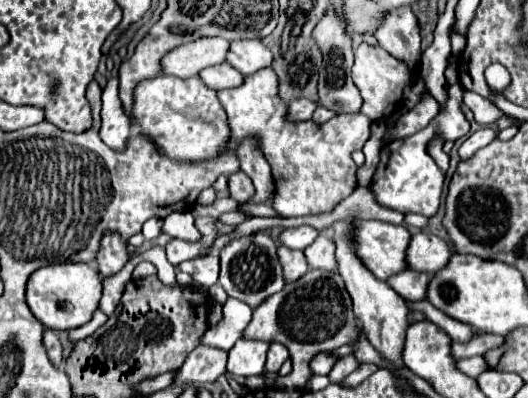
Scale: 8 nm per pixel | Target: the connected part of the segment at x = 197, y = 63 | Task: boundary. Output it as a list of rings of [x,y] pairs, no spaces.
[[[200,37],[198,41],[182,43],[170,49],[162,59],[162,73],[188,79],[198,75],[204,67],[218,65],[224,61],[228,41],[222,37]]]

